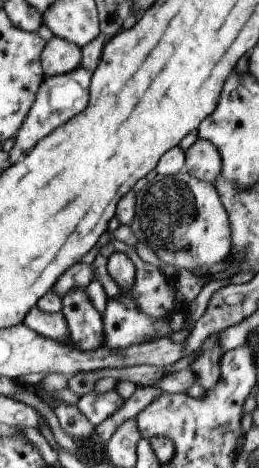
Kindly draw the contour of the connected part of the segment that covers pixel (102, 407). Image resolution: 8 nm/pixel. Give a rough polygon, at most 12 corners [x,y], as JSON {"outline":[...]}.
{"outline":[[114,388],[89,392],[76,401],[91,425],[100,424],[122,403]]}

